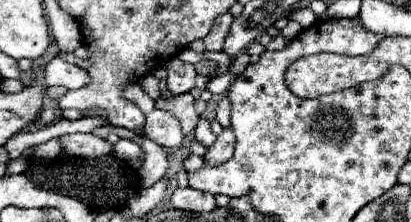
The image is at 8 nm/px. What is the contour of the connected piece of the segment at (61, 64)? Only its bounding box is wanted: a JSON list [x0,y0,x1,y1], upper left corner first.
[44,58,88,90]

